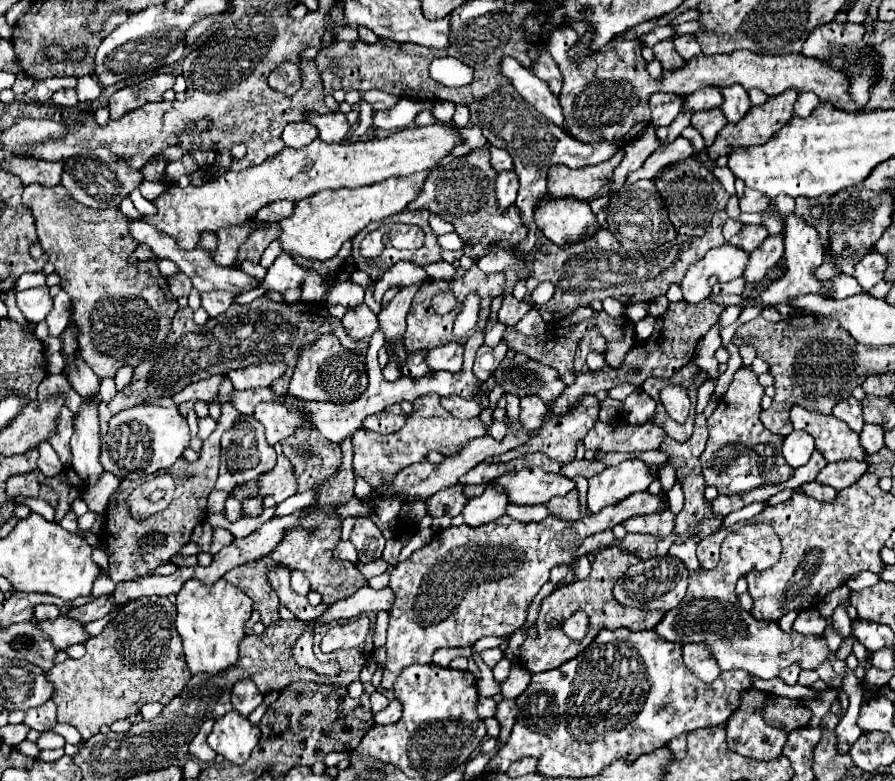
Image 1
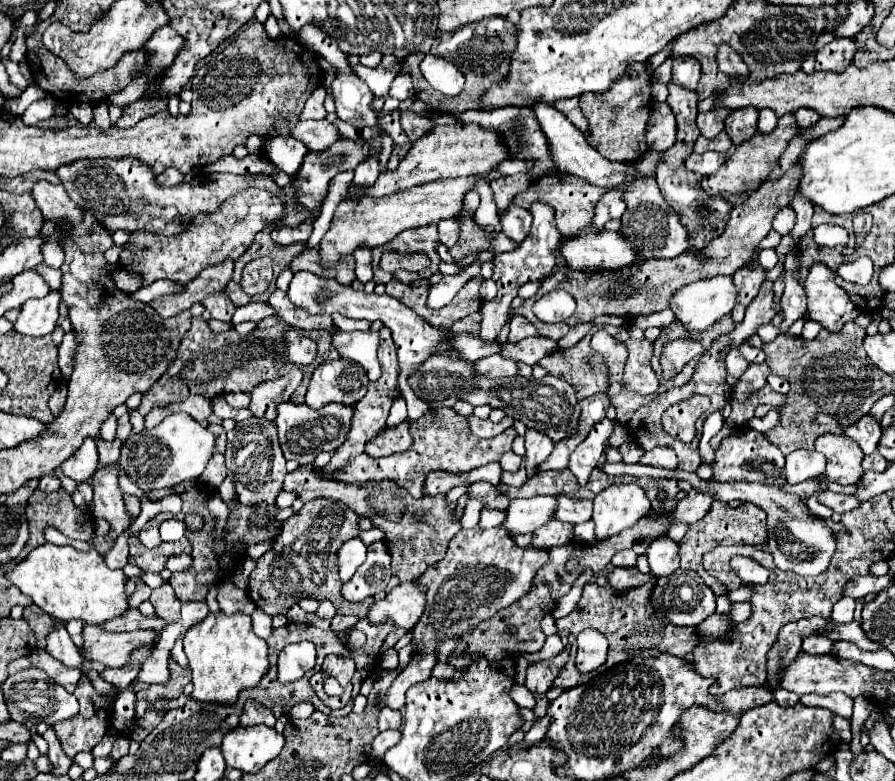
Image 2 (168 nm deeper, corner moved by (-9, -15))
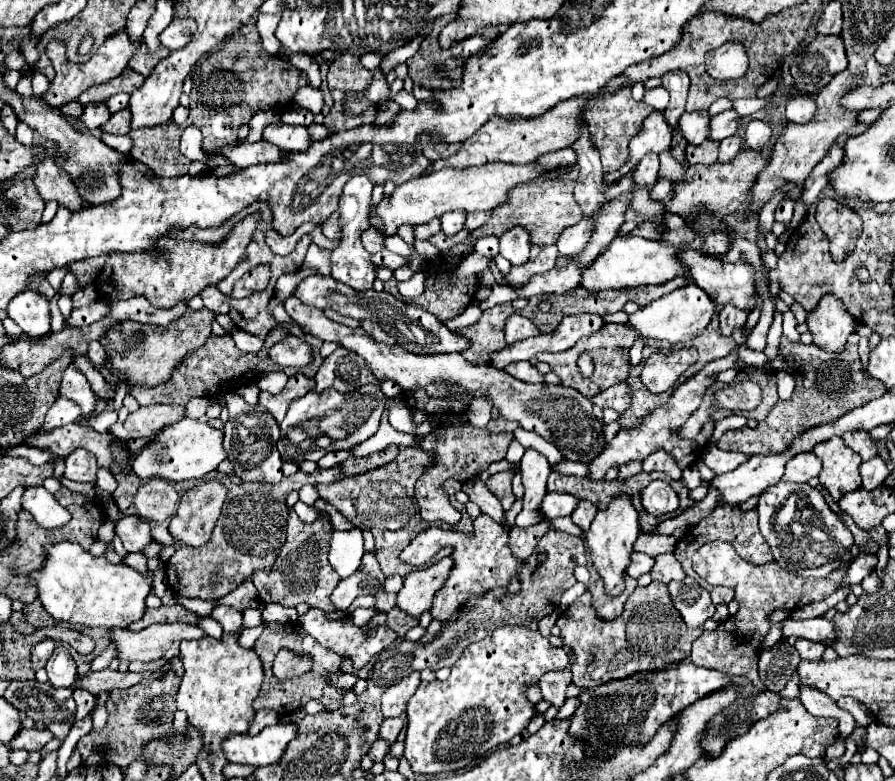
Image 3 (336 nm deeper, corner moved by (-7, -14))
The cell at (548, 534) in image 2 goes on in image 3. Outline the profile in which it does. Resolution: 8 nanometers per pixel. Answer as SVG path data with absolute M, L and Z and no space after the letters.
M538 522L534 526L528 526L528 528L518 528L514 526L510 532L508 532L508 538L510 538L510 550L516 558L524 560L528 558L528 554L532 554L532 550L536 548L536 542L548 532L550 528L550 522Z

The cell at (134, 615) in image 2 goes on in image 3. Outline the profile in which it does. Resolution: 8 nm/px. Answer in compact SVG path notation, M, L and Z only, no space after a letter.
M160 606L160 608L148 608L142 622L134 622L132 630L144 630L150 624L164 624L164 622L186 622L186 624L198 624L200 616L194 612L188 612L182 606Z

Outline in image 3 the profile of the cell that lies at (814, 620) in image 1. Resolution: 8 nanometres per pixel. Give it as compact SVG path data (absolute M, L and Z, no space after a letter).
M798 638L794 646L796 646L796 650L798 650L802 660L820 660L824 650L826 650L824 644L812 642L812 640L804 640L804 638Z

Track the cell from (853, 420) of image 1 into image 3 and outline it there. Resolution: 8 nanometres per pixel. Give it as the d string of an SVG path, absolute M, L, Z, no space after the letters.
M856 430L852 434L844 434L844 444L848 448L852 448L856 454L860 454L862 460L870 460L874 456L878 456L878 448L876 448L876 442L870 438L868 432L862 432L862 430Z

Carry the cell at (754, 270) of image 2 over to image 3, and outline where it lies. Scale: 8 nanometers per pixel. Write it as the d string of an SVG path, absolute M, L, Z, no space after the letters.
M726 306L722 312L720 312L720 334L722 336L732 336L732 332L736 328L742 328L744 322L748 318L748 312L744 310L736 310L734 306Z

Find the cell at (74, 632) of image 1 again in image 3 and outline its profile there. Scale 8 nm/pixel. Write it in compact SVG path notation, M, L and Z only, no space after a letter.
M152 624L140 632L132 630L112 630L110 640L120 650L120 660L128 662L152 662L152 660L172 660L180 654L178 646L182 640L204 638L204 630L192 624Z

